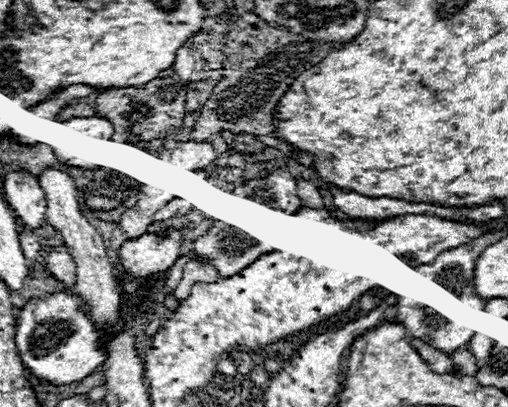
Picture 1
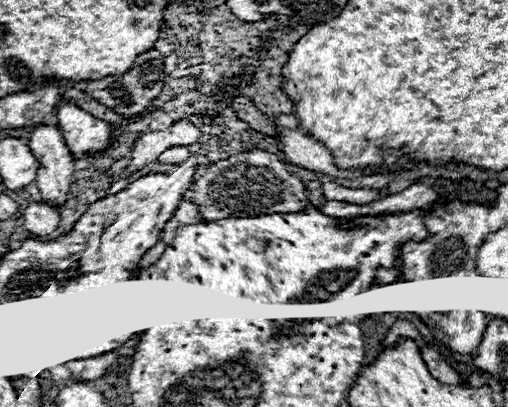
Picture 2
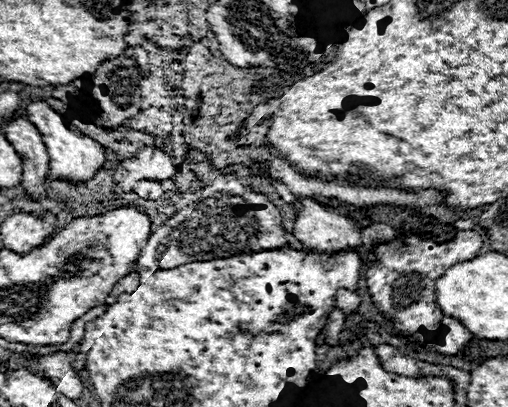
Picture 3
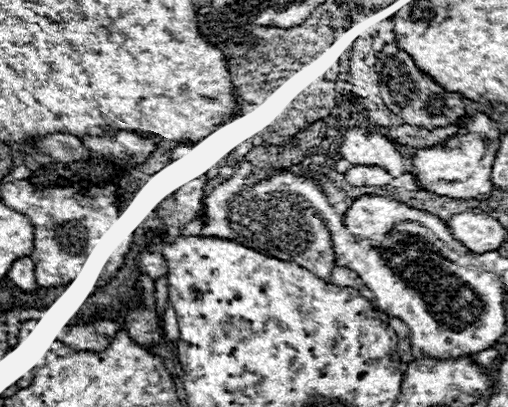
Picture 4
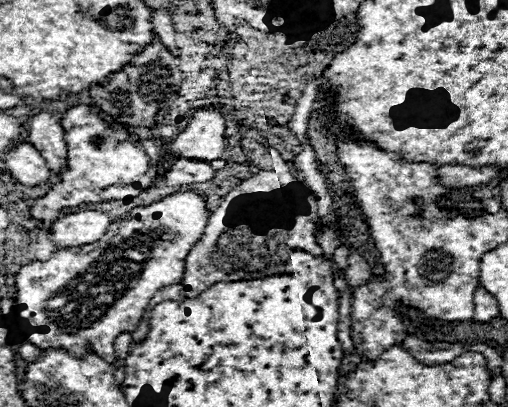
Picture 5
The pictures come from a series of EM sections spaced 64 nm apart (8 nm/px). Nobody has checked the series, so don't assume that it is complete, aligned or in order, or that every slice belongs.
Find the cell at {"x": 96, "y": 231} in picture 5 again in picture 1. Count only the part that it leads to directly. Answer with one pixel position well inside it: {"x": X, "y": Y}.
{"x": 60, "y": 262}

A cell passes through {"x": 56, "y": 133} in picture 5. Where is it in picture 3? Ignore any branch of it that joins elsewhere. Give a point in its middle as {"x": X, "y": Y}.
{"x": 23, "y": 133}

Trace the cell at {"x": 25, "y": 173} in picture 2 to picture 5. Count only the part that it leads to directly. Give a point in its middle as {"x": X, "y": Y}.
{"x": 25, "y": 163}

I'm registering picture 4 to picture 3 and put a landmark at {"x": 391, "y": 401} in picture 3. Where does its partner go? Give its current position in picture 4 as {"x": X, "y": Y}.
{"x": 97, "y": 377}

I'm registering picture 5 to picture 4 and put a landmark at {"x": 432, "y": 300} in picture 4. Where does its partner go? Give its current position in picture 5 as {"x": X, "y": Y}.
{"x": 90, "y": 311}

